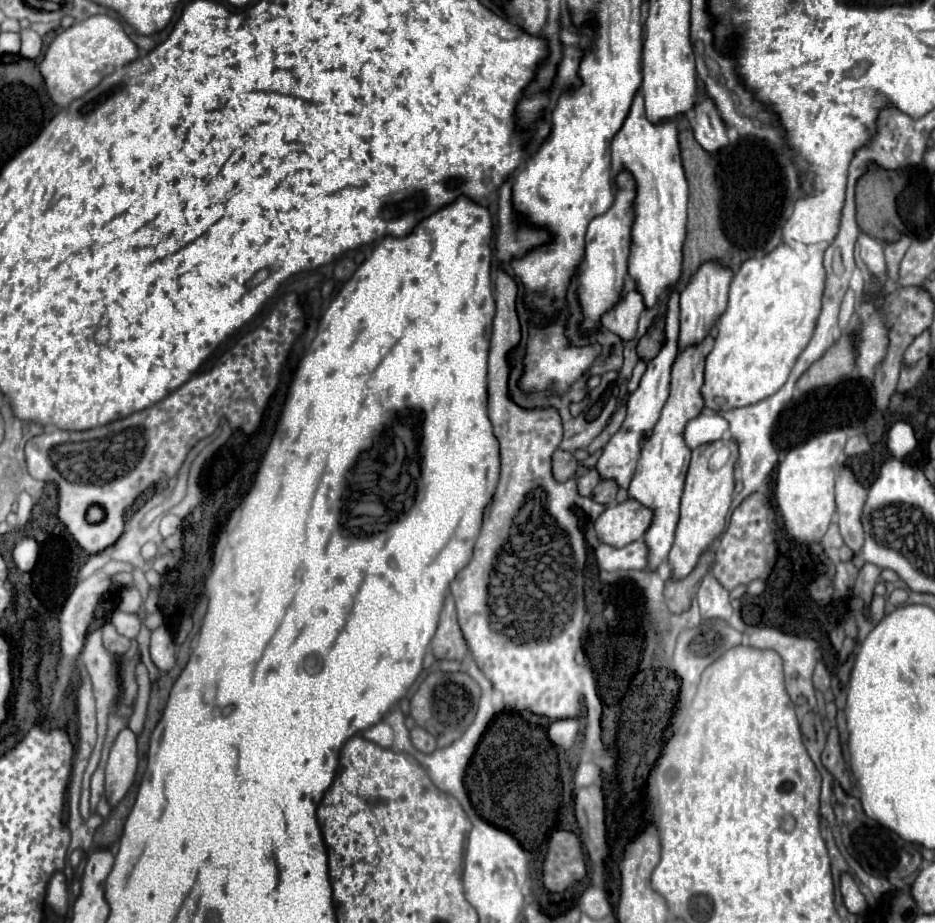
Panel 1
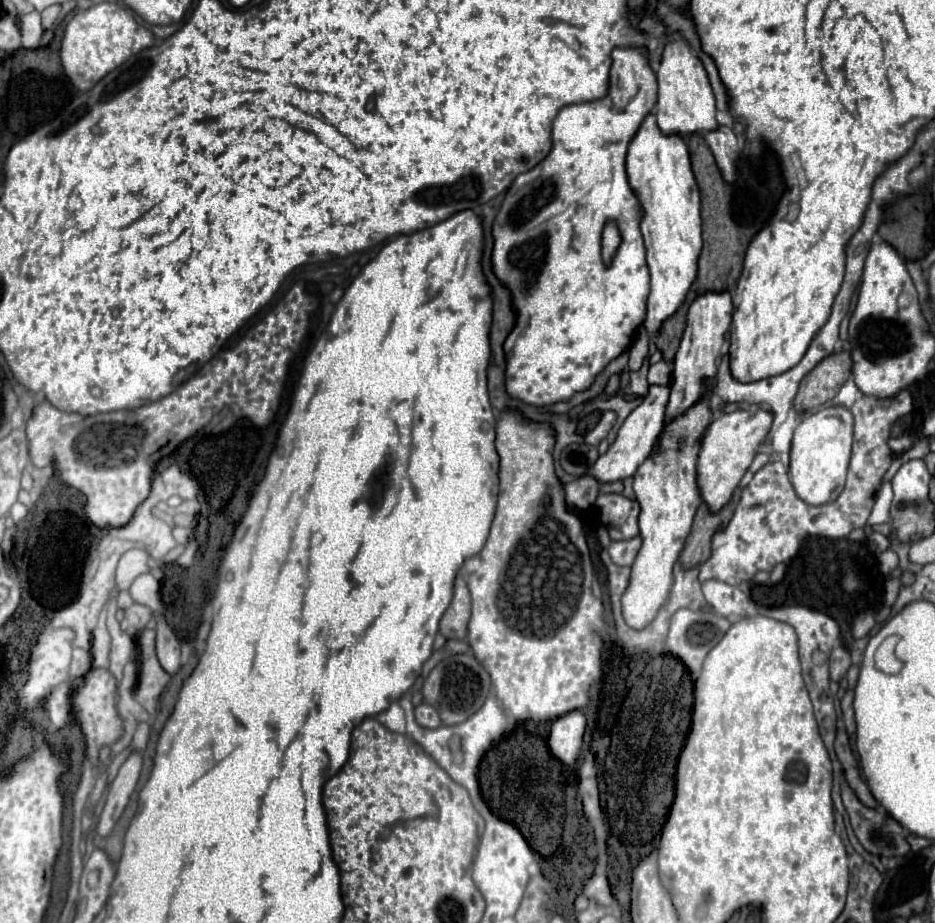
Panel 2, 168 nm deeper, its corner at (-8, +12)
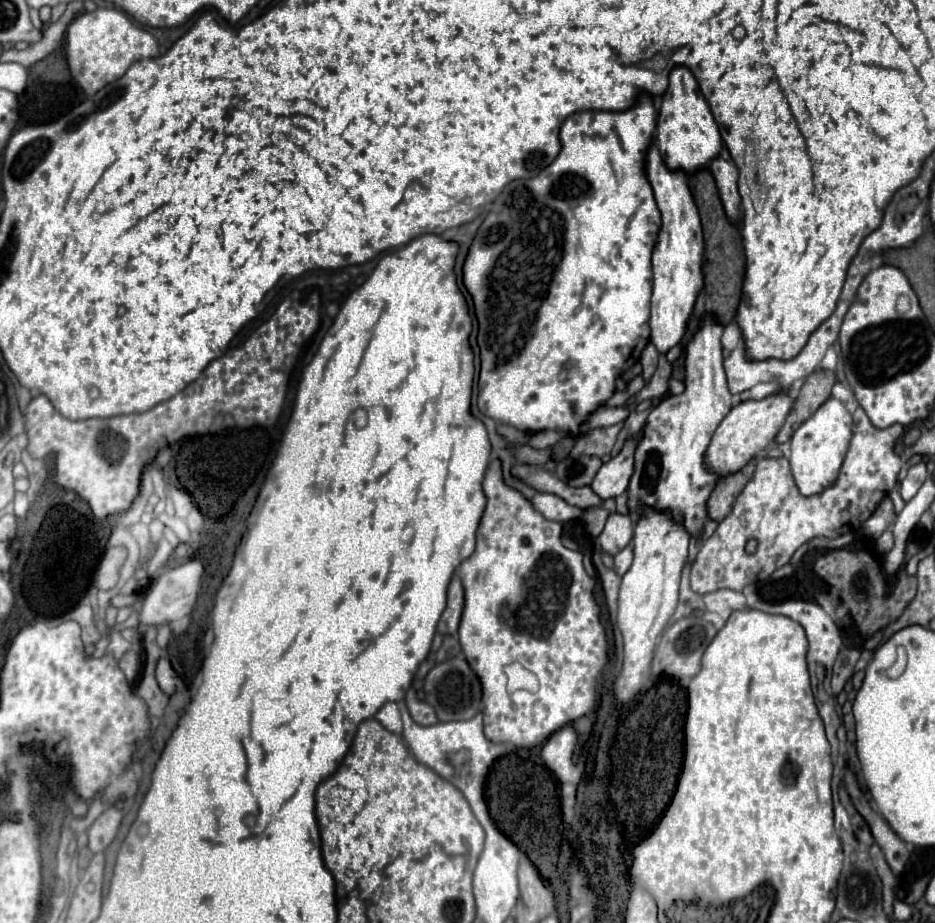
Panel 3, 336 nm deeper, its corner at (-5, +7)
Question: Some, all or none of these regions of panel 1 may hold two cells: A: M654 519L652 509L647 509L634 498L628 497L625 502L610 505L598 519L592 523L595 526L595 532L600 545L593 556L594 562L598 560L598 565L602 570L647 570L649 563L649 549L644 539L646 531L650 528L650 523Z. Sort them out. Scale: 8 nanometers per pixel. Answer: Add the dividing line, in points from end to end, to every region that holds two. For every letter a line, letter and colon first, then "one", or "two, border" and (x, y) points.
A: two, border (643, 538), (636, 539), (620, 547), (615, 547), (608, 543), (600, 543)

